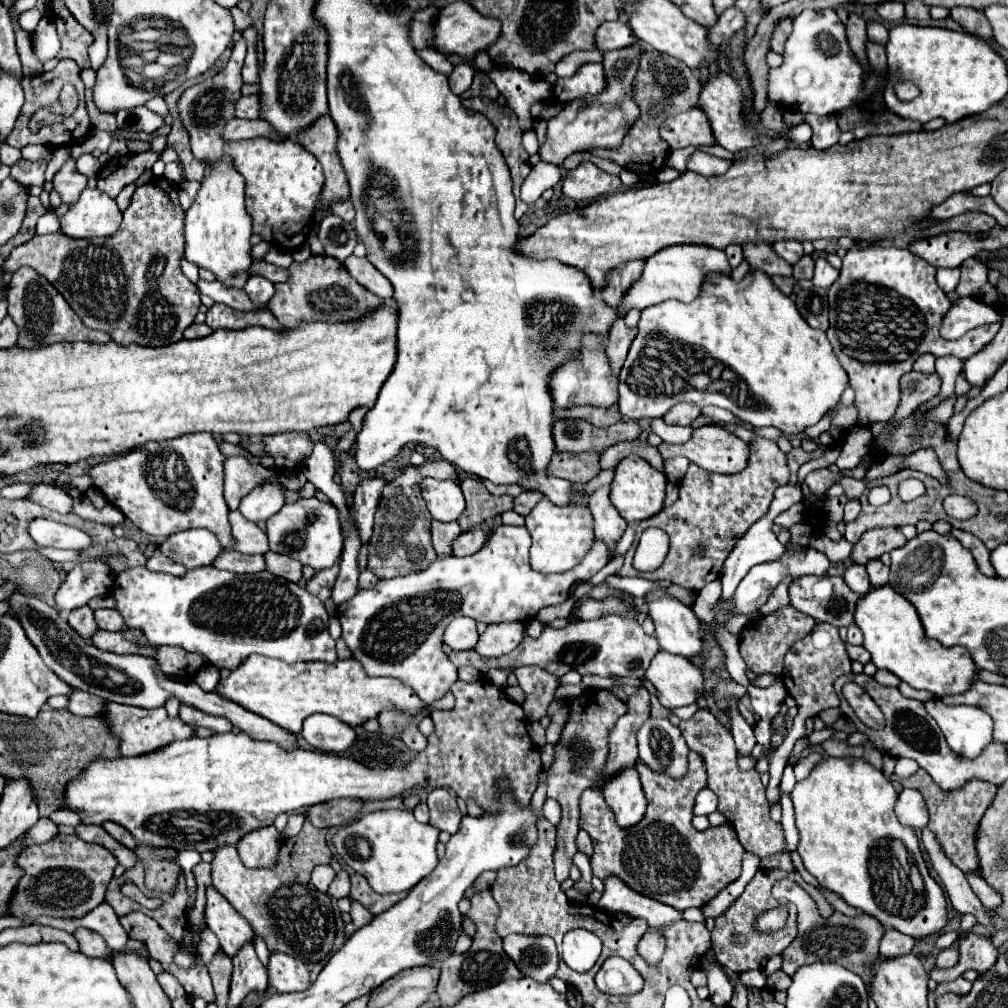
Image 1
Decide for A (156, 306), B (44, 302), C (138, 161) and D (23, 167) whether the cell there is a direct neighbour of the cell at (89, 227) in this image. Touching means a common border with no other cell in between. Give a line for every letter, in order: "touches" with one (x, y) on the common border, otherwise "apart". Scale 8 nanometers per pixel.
A: touches (93, 236)
B: apart
C: touches (105, 192)
D: apart

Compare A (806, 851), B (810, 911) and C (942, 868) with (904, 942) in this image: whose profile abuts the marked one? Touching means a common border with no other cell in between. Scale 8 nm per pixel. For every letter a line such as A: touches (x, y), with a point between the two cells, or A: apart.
A: touches (901, 932)
B: touches (879, 942)
C: apart

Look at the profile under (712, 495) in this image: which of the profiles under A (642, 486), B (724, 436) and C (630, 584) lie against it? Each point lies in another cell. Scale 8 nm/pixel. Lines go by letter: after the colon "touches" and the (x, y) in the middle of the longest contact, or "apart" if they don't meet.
A: touches (649, 516)
B: touches (736, 436)
C: touches (645, 578)

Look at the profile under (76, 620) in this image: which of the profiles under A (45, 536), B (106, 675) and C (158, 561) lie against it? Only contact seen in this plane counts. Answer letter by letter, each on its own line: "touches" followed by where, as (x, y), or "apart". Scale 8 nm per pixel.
A: apart
B: touches (74, 629)
C: apart

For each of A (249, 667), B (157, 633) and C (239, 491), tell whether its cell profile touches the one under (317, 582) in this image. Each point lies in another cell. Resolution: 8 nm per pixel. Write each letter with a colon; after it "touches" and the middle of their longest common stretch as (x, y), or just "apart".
A: apart
B: touches (314, 595)
C: apart

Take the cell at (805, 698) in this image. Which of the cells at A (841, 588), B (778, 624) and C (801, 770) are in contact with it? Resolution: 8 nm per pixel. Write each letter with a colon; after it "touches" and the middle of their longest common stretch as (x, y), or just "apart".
A: touches (829, 623)
B: touches (792, 645)
C: apart

